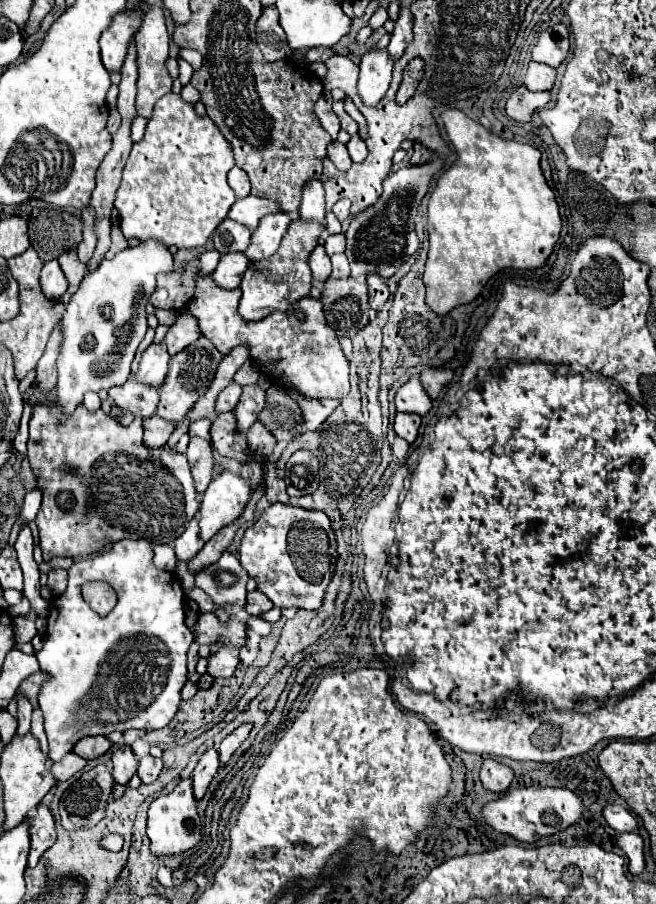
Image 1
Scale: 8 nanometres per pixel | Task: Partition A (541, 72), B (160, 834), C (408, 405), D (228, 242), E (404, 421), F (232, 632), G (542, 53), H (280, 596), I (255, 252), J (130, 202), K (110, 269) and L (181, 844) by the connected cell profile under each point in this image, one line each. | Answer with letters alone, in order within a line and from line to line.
A
B L
C
D
E
F
G
H
I
J
K

